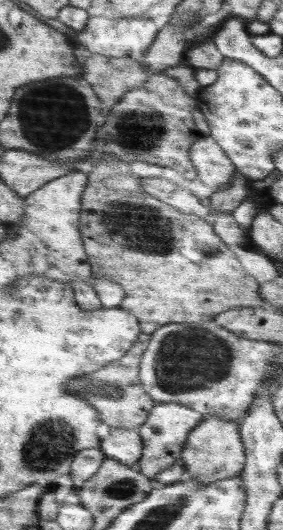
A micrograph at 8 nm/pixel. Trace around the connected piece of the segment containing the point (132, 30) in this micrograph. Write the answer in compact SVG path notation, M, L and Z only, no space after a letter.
M88 16L85 29L74 38L90 53L106 57L126 57L140 63L148 48L155 41L159 30L158 21L147 16L120 17L119 19Z

